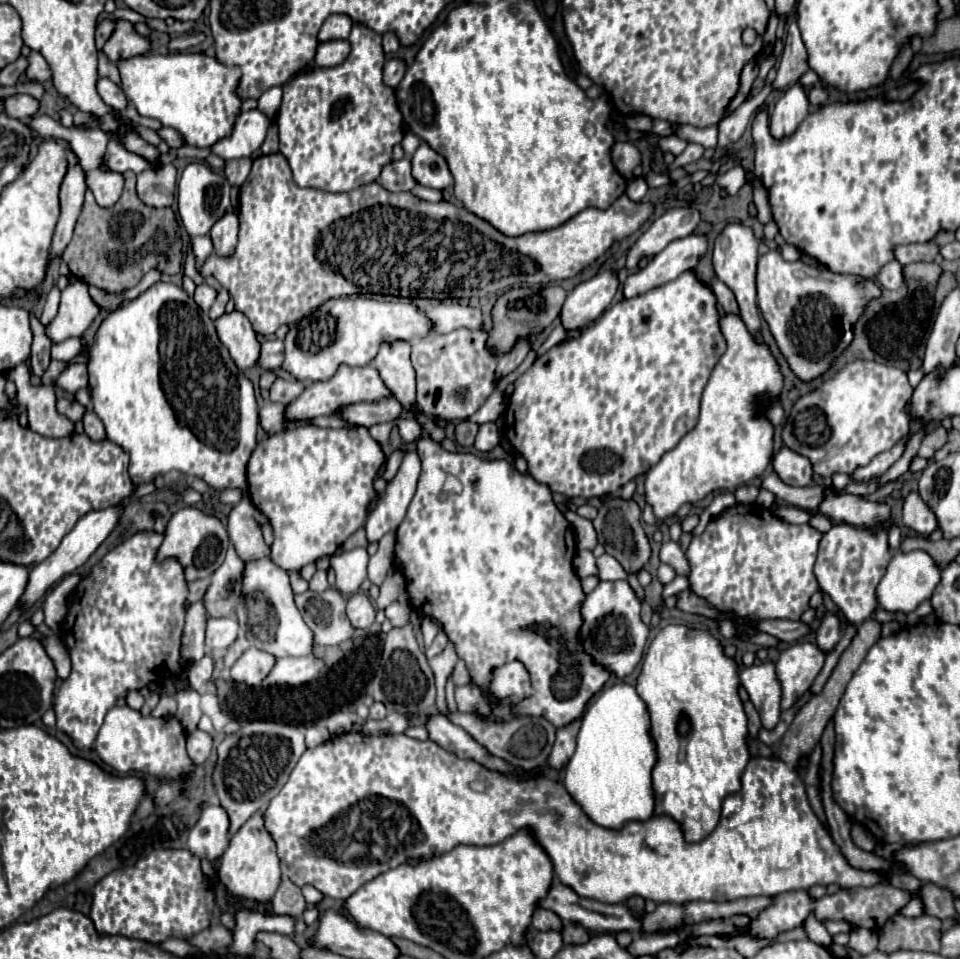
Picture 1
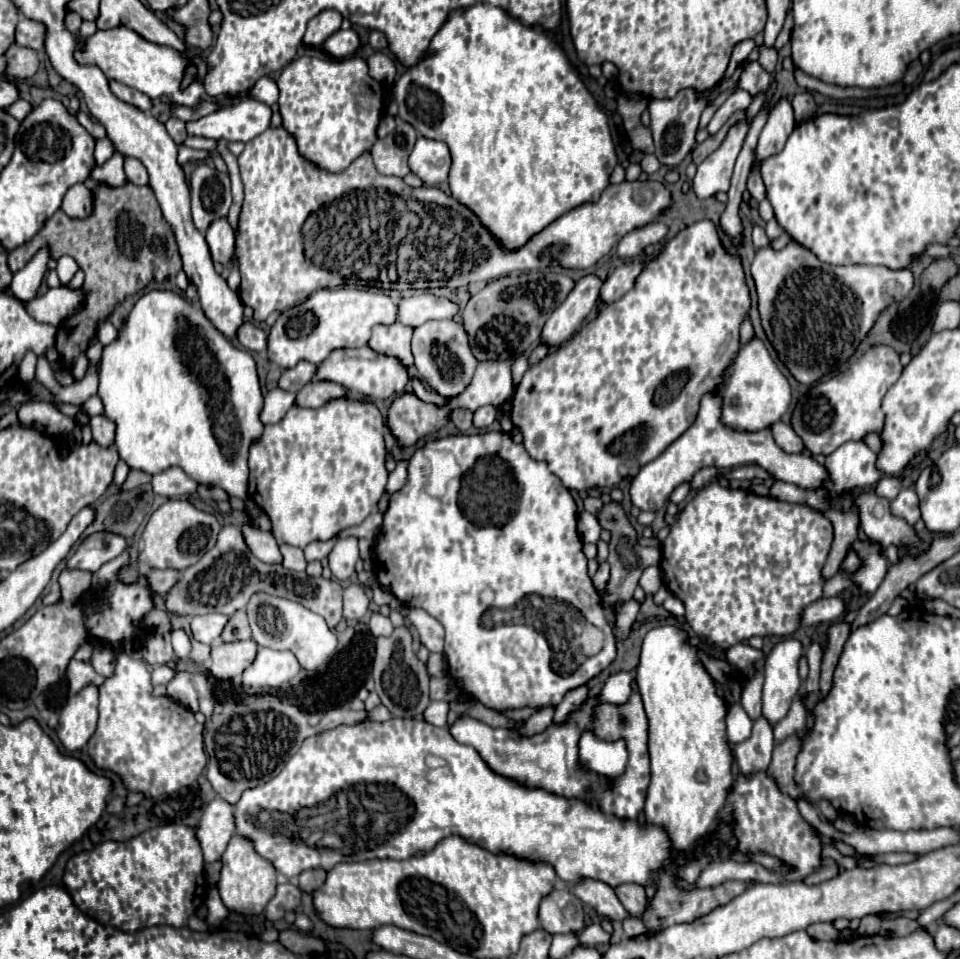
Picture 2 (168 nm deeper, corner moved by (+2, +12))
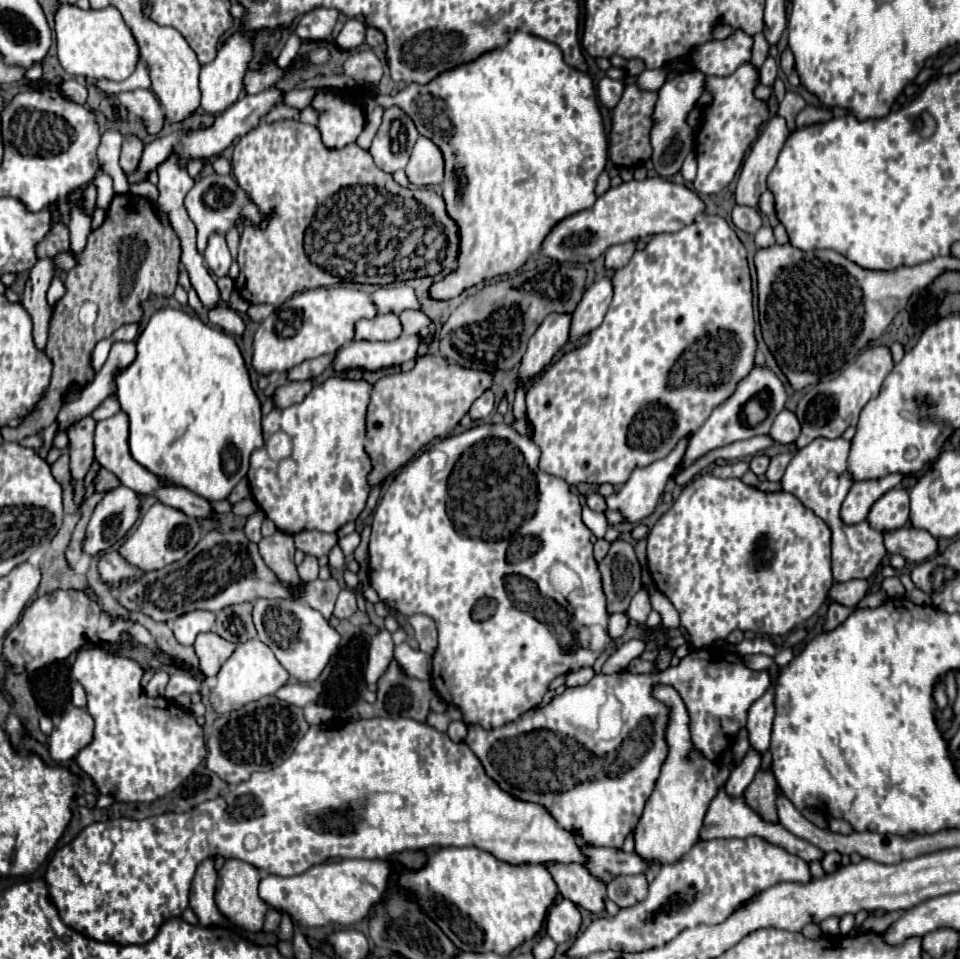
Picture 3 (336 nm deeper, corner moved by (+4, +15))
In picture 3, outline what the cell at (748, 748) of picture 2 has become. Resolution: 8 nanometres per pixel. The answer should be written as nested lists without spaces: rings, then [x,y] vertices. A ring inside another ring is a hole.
[[[750,749],[748,755],[744,757],[744,761],[732,769],[732,773],[730,773],[728,781],[726,781],[726,787],[724,787],[726,795],[728,797],[742,797],[744,789],[754,779],[758,767],[760,767],[760,753]]]

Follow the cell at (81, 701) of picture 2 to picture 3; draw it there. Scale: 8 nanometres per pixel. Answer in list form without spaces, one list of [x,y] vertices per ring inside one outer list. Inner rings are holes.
[[[74,707],[66,711],[48,739],[50,757],[58,763],[74,759],[80,749],[90,745],[92,733],[94,721],[86,709]]]

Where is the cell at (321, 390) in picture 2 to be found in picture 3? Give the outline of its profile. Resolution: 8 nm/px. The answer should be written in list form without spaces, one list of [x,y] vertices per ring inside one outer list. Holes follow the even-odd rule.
[[[290,381],[272,393],[274,407],[284,409],[294,403],[300,403],[308,395],[310,389],[312,389],[312,381]]]

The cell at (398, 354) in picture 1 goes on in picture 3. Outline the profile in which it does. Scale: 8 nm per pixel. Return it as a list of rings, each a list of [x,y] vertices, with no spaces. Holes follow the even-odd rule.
[[[394,313],[388,315],[376,315],[372,319],[360,319],[358,325],[354,325],[354,341],[366,339],[366,341],[392,341],[402,335],[400,319]]]

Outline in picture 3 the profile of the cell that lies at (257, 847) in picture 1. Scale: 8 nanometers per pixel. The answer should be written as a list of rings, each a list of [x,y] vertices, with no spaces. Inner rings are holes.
[[[228,859],[224,867],[218,871],[218,883],[216,883],[216,895],[214,895],[218,911],[236,927],[252,933],[262,929],[262,921],[268,911],[268,905],[258,897],[258,883],[260,883],[258,869],[254,869],[250,863]]]

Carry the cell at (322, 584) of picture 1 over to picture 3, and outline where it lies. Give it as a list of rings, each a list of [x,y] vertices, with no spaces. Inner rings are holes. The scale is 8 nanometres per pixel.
[[[306,555],[306,559],[298,565],[298,573],[302,581],[314,581],[318,577],[318,561],[312,555]]]

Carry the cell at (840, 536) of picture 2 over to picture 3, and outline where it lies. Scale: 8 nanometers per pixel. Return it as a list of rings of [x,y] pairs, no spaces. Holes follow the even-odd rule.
[[[888,475],[888,477],[876,479],[876,481],[854,483],[852,489],[848,491],[844,503],[842,503],[842,511],[840,511],[842,521],[848,525],[864,521],[872,503],[878,497],[882,497],[888,489],[896,487],[900,481],[902,481],[902,475]]]

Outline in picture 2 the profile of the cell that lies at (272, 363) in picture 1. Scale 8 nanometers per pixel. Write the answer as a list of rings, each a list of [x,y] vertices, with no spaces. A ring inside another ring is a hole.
[[[244,322],[244,326],[238,330],[238,342],[250,352],[264,352],[268,348],[266,332],[252,322]]]

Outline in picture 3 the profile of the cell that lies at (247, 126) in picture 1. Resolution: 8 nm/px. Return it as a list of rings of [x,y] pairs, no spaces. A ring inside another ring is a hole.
[[[278,103],[262,121],[264,123],[272,123],[272,121],[282,121],[282,119],[298,119],[300,117],[300,109],[288,107],[284,103]]]

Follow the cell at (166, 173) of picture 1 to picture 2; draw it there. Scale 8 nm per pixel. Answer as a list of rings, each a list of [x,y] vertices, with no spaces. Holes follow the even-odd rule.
[[[126,158],[124,162],[124,172],[126,172],[126,178],[136,184],[136,186],[146,186],[148,184],[148,172],[144,168],[144,164],[136,158]]]

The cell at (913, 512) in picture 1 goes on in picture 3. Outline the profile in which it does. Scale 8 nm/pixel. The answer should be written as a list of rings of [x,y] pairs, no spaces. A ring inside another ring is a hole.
[[[894,487],[886,491],[868,511],[868,525],[876,531],[896,531],[908,523],[908,491],[902,487]]]

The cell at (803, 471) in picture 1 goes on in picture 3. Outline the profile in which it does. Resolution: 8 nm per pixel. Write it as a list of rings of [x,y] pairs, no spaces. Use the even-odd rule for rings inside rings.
[[[784,409],[782,413],[778,413],[778,417],[774,419],[772,423],[772,429],[770,429],[770,437],[776,441],[776,443],[782,443],[782,445],[790,445],[796,441],[796,437],[800,435],[800,425],[798,425],[798,419],[792,411]]]

